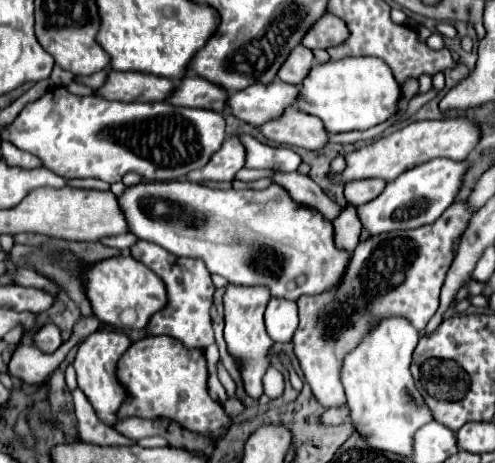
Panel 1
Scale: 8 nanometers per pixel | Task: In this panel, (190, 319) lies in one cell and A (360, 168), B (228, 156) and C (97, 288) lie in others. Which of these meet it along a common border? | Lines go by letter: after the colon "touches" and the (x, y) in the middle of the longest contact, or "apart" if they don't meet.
A: apart
B: apart
C: touches (160, 278)

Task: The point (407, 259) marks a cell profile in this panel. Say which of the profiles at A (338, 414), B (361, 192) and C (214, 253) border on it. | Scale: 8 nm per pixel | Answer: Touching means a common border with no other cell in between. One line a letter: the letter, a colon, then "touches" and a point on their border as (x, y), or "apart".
A: touches (336, 405)
B: apart
C: touches (330, 290)

